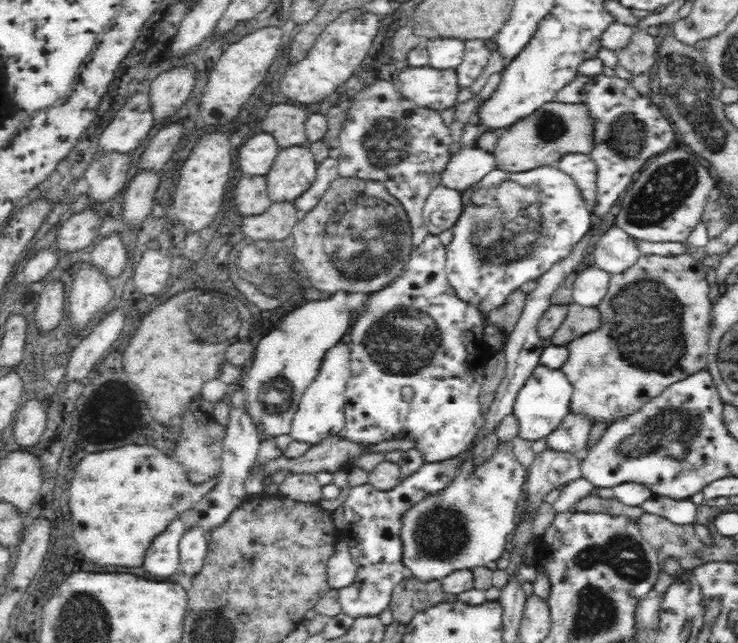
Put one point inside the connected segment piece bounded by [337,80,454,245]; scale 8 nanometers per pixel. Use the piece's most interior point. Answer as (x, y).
(386, 137)

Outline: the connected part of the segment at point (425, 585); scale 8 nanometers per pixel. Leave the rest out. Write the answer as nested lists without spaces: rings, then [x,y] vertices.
[[[408,571],[406,577],[394,588],[389,606],[393,620],[404,623],[408,622],[421,609],[442,603],[442,600],[448,600],[448,594],[443,592],[438,579],[421,580],[414,573]]]

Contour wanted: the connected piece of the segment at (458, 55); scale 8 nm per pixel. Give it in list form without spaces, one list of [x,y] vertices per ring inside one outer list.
[[[436,38],[430,39],[425,49],[432,68],[455,69],[462,60],[465,45],[464,41],[456,38]]]

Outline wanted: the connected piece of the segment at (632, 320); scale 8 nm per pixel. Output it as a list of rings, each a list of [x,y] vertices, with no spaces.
[[[684,253],[680,256],[642,256],[632,263],[626,270],[620,271],[616,274],[609,276],[609,283],[604,298],[596,304],[595,309],[598,315],[598,326],[586,334],[581,334],[579,337],[573,338],[570,342],[565,343],[565,349],[567,350],[566,358],[562,365],[560,365],[559,371],[568,379],[571,384],[571,393],[568,403],[568,412],[574,414],[577,417],[587,417],[590,428],[596,428],[600,424],[604,424],[606,428],[616,424],[617,421],[622,418],[631,417],[632,414],[639,413],[640,410],[649,404],[654,398],[659,397],[660,394],[672,386],[675,382],[692,376],[695,372],[704,369],[708,361],[709,351],[709,333],[710,327],[710,311],[712,304],[708,299],[709,285],[706,282],[706,272],[708,267],[703,263],[703,260],[694,258],[692,254]]]

